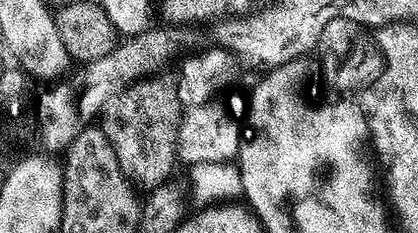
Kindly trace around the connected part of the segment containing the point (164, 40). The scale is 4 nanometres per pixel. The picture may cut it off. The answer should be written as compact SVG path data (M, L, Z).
M151 27L144 33L125 36L102 59L94 59L88 70L88 86L79 90L78 111L85 119L94 118L113 100L137 81L143 81L169 68L168 60L176 53L179 45L188 41L189 30L184 27Z

